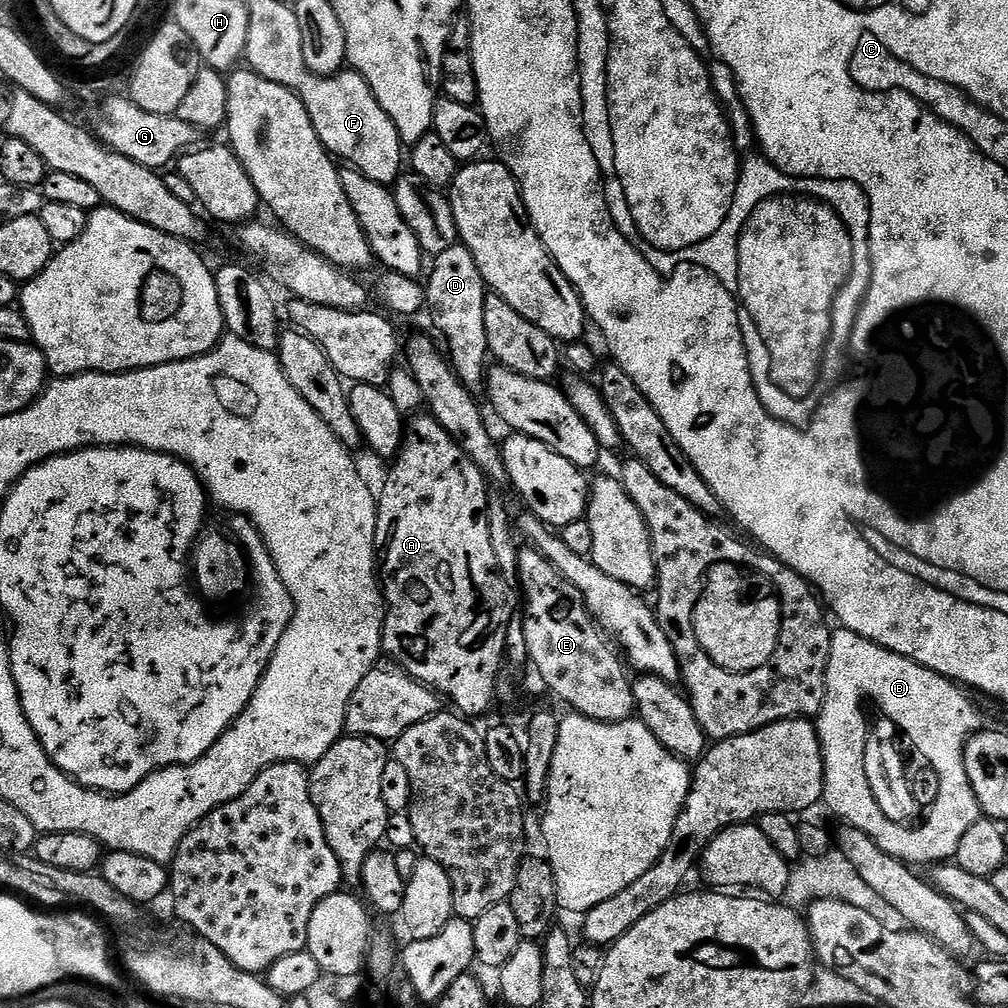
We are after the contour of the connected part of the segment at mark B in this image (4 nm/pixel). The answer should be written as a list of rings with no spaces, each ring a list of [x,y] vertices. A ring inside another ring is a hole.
[[[840,626],[833,631],[830,642],[830,658],[826,670],[826,698],[822,702],[822,710],[815,717],[816,732],[820,735],[820,749],[824,755],[824,798],[823,803],[849,828],[862,830],[862,834],[870,834],[874,842],[886,854],[898,858],[903,864],[935,866],[951,861],[958,850],[958,842],[962,842],[962,834],[974,826],[974,822],[982,819],[980,803],[974,794],[974,786],[970,786],[970,778],[966,778],[964,765],[964,743],[975,732],[981,731],[980,712],[976,704],[955,680],[948,680],[934,670],[922,666],[905,656],[894,654],[858,634],[854,630]],[[864,700],[873,700],[881,709],[883,716],[890,718],[901,733],[908,735],[908,740],[916,744],[920,752],[928,759],[930,767],[936,771],[936,780],[940,783],[940,793],[936,796],[936,805],[925,824],[915,826],[896,824],[886,814],[882,814],[882,806],[874,798],[874,790],[870,790],[868,767],[866,766],[866,742],[868,741],[869,717],[864,717]]]

